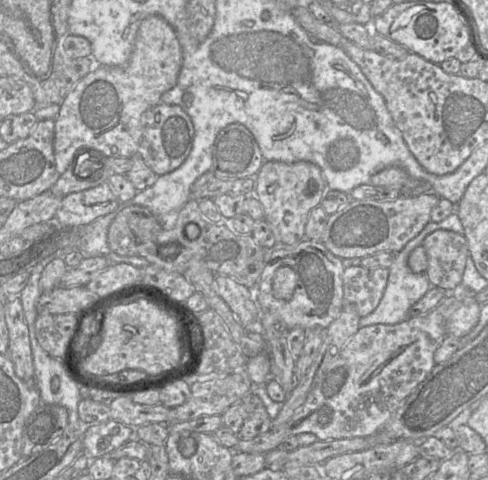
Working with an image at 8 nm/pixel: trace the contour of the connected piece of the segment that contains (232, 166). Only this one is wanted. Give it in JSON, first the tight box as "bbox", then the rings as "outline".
{"bbox":[212,123,265,179],"outline":[[[240,123],[224,127],[212,148],[212,172],[218,179],[255,177],[265,159],[253,134]]]}

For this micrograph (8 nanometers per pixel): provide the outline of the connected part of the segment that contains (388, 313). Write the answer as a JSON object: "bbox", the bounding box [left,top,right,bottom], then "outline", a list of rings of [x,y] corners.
{"bbox":[360,212,464,327],"outline":[[[455,212],[443,221],[429,222],[414,239],[409,241],[405,247],[397,253],[394,262],[389,267],[388,281],[380,303],[372,313],[360,318],[360,327],[366,327],[374,324],[395,325],[409,318],[410,308],[431,289],[431,283],[425,274],[415,274],[410,270],[408,266],[408,258],[410,253],[417,246],[421,245],[429,234],[436,230],[450,230],[464,235],[463,225]]]}

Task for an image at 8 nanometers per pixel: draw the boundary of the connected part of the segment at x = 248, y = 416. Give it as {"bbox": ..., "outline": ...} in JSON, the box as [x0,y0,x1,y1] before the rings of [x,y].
{"bbox":[238,392,272,439],"outline":[[[248,392],[241,399],[241,404],[244,408],[244,421],[238,433],[239,439],[253,439],[271,429],[272,419],[257,395]]]}

